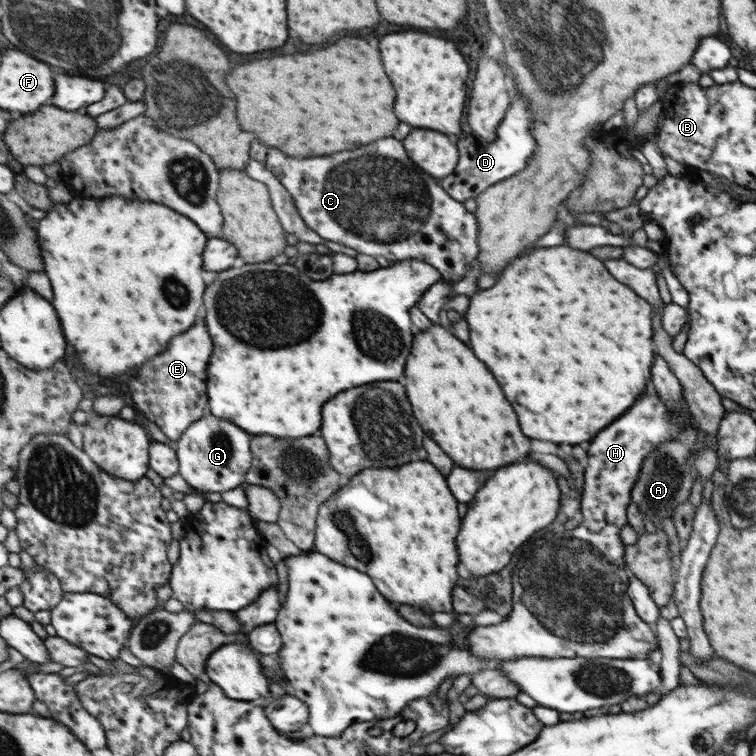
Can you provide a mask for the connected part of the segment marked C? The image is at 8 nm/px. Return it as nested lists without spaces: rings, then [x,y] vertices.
[[[381,138],[381,142],[369,146],[313,158],[291,158],[273,148],[265,166],[290,193],[304,224],[325,241],[349,246],[359,254],[383,256],[392,263],[408,258],[422,260],[440,271],[443,280],[453,283],[464,277],[466,268],[479,253],[479,223],[475,214],[450,198],[436,179],[411,164],[401,142],[395,138]]]

